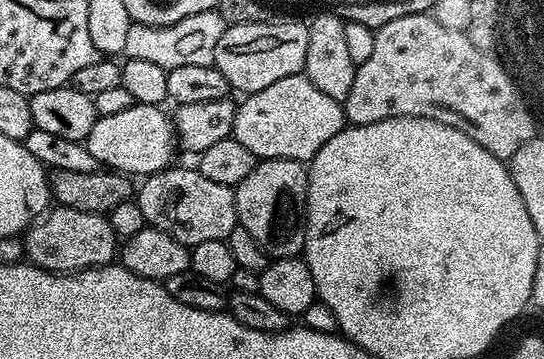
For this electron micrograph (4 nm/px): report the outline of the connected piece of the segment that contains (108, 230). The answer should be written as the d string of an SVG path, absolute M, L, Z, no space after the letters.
M55 204L27 227L22 239L26 261L32 267L54 270L56 274L73 274L77 270L92 270L94 266L110 266L117 258L117 235L106 213L94 214Z

